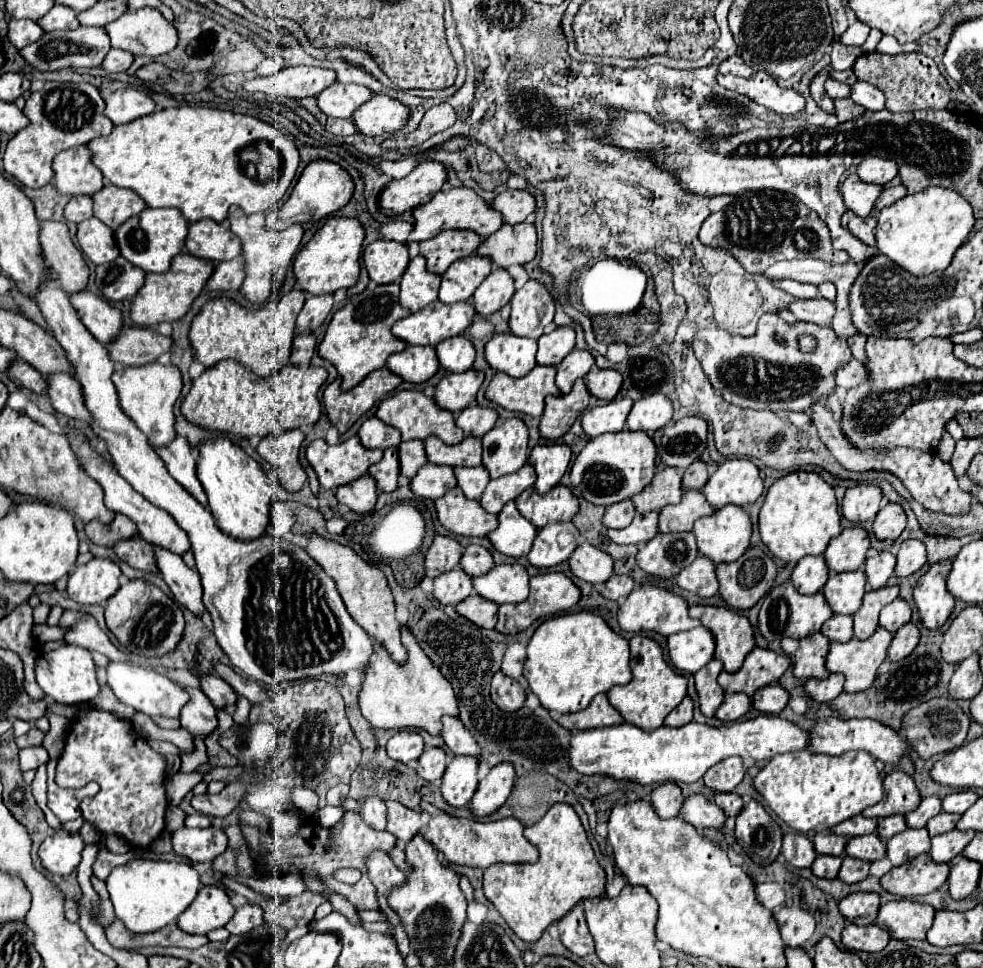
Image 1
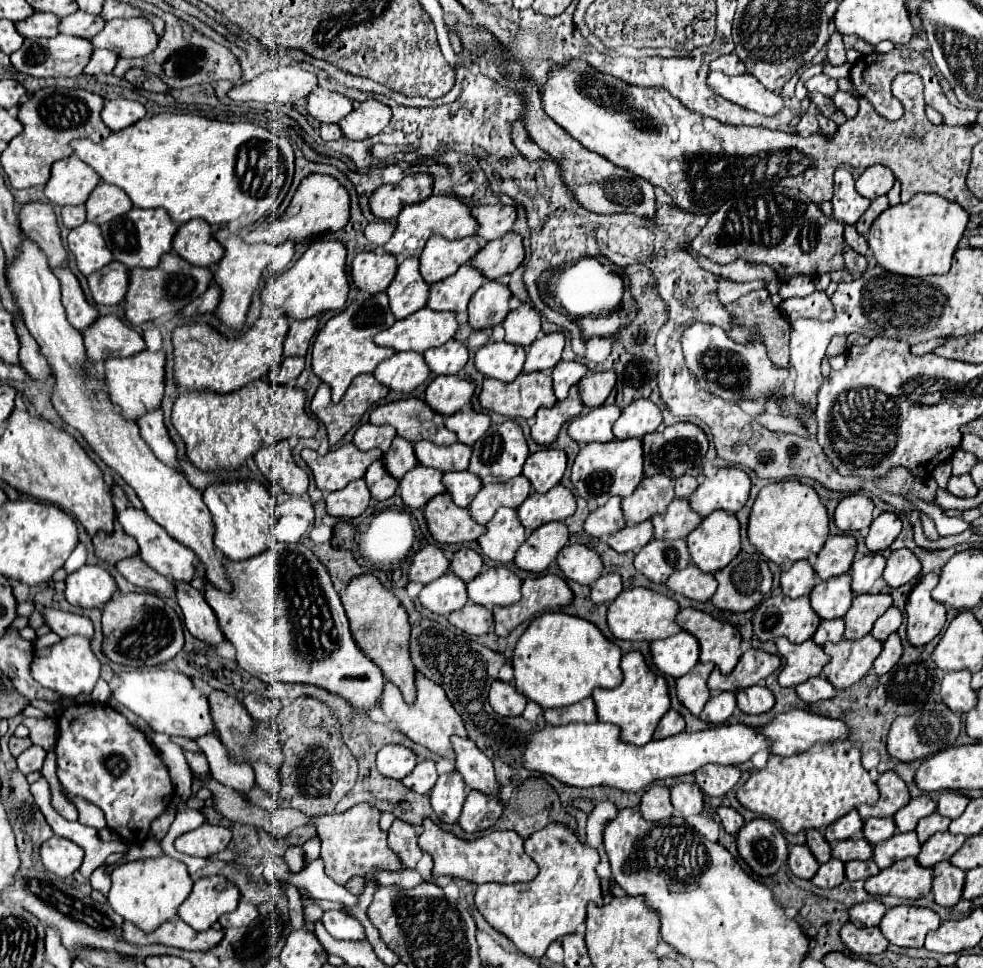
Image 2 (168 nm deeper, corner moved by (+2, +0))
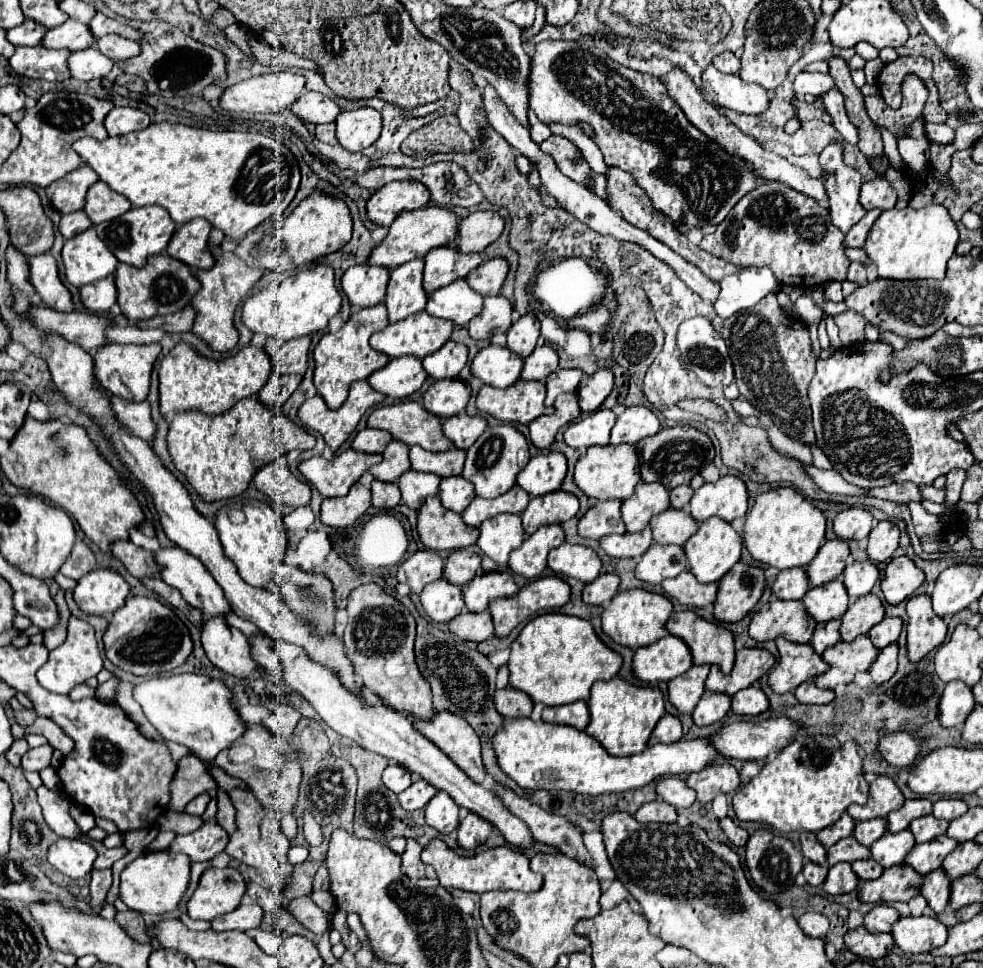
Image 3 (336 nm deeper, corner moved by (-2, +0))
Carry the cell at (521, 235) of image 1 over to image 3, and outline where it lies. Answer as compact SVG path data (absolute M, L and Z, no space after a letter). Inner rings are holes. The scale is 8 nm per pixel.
M495 256L495 258L483 262L479 268L475 268L471 274L467 274L467 282L479 294L495 296L495 294L499 294L499 288L505 282L507 274L509 274L507 258Z

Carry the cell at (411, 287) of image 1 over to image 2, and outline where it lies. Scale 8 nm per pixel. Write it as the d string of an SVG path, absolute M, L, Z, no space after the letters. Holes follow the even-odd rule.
M405 258L389 284L389 308L397 320L403 320L427 304L429 284L419 274L419 258Z

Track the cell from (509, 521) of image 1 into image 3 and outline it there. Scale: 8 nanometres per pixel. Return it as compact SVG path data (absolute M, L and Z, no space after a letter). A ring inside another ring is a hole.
M497 514L495 518L489 518L487 522L483 522L479 526L479 532L481 532L481 536L477 540L477 546L483 550L483 554L487 554L497 564L507 564L509 552L519 548L523 544L523 538L525 538L525 532L521 526L521 516L517 516L517 514Z

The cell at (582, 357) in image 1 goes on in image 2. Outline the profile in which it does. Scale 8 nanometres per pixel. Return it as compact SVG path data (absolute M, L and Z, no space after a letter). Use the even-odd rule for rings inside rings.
M559 362L553 368L553 392L557 400L567 398L567 392L573 384L577 384L587 374L587 366L579 362Z

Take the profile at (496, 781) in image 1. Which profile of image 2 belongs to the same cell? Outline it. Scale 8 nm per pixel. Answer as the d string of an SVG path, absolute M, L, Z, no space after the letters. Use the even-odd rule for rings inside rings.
M471 790L465 798L463 812L459 816L459 826L463 828L463 832L475 834L491 828L499 820L501 812L503 808L499 806L499 802L495 802L495 798L487 798L487 794Z

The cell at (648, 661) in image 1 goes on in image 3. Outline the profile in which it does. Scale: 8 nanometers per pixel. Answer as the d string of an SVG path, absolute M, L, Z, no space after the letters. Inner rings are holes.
M615 676L609 682L595 682L587 704L591 712L591 722L585 732L597 738L607 748L607 752L615 756L631 756L643 752L655 724L665 714L665 700L659 688L635 686L621 676Z

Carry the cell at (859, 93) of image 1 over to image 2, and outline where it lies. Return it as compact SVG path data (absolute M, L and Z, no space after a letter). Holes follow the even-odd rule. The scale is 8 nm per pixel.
M837 92L831 100L833 100L833 102L835 102L835 106L837 106L845 116L847 116L847 120L855 118L857 108L859 108L857 98L853 98L853 96L851 96L851 94L847 94L847 92Z

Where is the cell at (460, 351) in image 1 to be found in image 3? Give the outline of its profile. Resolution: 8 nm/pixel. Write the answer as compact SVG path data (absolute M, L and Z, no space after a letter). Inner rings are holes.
M449 340L437 352L423 358L423 366L427 374L435 380L443 378L457 378L457 374L467 364L467 346Z

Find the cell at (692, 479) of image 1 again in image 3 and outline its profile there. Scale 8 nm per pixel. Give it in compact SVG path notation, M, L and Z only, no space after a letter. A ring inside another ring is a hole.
M683 484L671 490L671 508L687 508L687 502L693 496L693 488Z

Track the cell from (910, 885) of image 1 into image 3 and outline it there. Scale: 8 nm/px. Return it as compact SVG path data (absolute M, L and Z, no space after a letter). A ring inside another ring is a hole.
M899 864L891 866L883 872L881 878L863 882L859 888L859 900L871 904L883 902L909 902L919 894L919 886L923 882L921 874L915 874L911 866Z

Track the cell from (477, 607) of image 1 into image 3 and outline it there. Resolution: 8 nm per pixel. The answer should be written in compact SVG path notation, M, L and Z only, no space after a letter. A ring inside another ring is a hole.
M489 610L479 612L479 614L471 614L471 612L463 612L459 616L455 616L449 622L449 630L453 634L457 634L463 640L473 640L473 642L483 642L487 638L493 636L493 620Z

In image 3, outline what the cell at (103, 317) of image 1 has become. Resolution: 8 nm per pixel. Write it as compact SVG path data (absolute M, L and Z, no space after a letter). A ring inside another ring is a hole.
M47 252L31 258L29 266L31 266L31 284L37 288L39 296L47 302L47 306L59 312L73 312L73 298L59 276L57 260Z

